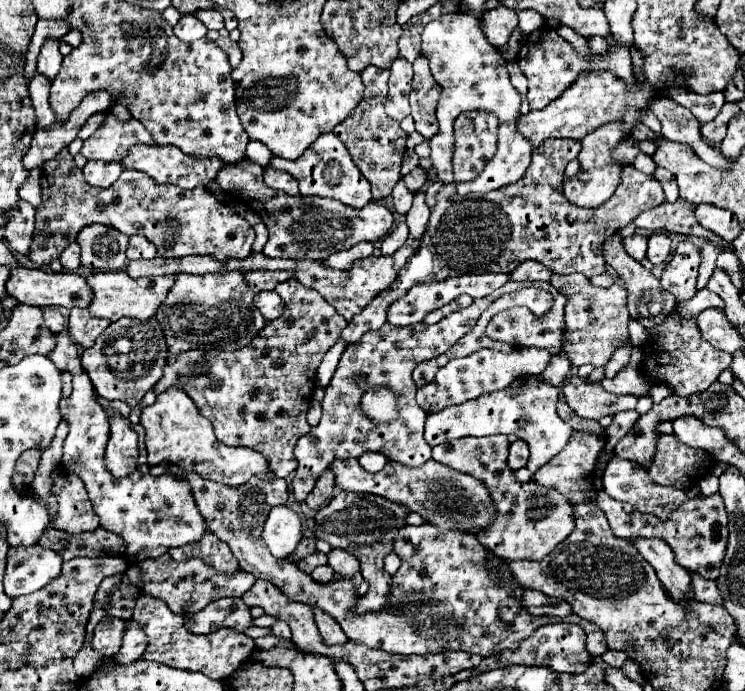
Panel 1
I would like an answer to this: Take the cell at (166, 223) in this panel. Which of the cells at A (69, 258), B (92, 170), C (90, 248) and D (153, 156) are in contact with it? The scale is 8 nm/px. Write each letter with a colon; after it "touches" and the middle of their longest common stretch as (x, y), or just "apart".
A: touches (65, 248)
B: touches (99, 186)
C: touches (103, 225)
D: touches (162, 184)

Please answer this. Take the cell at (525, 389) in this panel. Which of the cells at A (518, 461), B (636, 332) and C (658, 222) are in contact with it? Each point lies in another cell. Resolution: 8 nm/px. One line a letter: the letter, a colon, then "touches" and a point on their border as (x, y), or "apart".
A: touches (528, 449)
B: apart
C: apart

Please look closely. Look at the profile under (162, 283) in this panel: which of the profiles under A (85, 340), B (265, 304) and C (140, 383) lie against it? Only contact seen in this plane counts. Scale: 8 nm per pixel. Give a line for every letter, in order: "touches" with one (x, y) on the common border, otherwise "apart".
A: touches (98, 316)
B: apart
C: touches (133, 317)

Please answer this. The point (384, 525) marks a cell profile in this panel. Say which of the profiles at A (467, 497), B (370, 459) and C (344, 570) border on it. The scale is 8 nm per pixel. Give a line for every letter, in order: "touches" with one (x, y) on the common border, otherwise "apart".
A: touches (378, 495)
B: apart
C: touches (349, 553)

